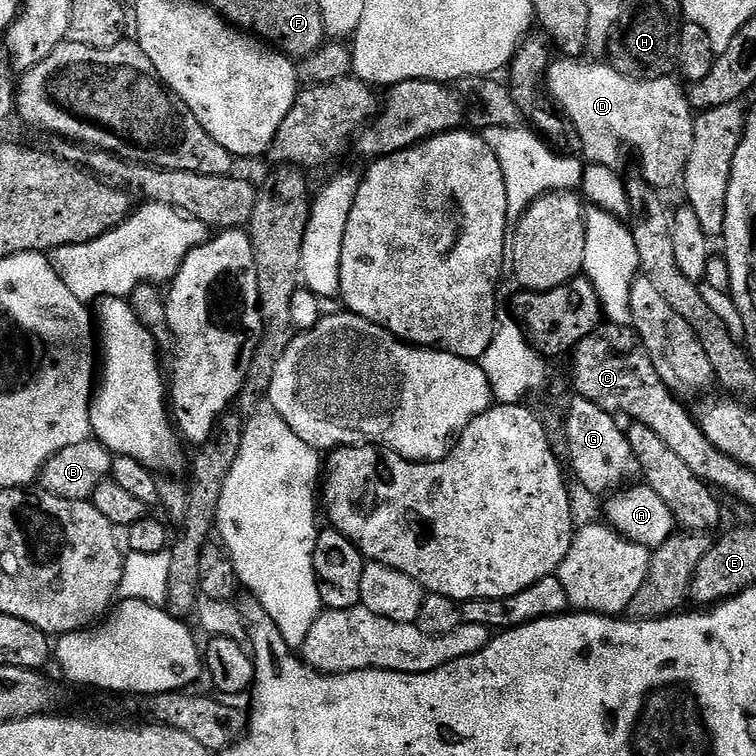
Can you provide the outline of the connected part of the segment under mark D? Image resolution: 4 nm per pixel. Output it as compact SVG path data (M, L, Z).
M584 58L553 59L548 65L546 91L565 114L578 126L582 156L588 164L604 164L615 169L620 160L620 147L625 144L640 155L642 178L649 186L657 190L665 190L672 183L679 181L684 175L684 168L690 158L690 150L694 146L694 126L696 116L688 93L675 84L675 79L663 76L657 80L635 80L629 76L618 74L611 64L587 64Z

